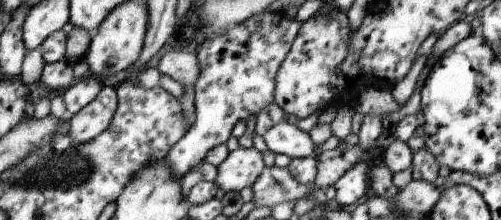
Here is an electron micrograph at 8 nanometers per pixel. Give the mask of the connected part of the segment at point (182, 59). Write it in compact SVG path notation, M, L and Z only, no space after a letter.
M168 51L162 54L158 68L182 83L184 87L192 87L200 77L200 61L198 53L186 51Z

